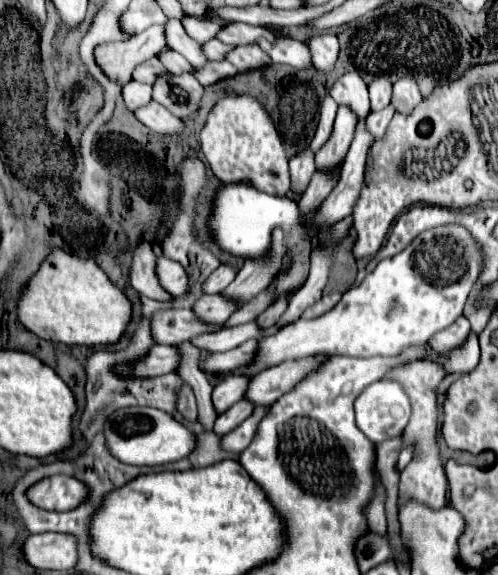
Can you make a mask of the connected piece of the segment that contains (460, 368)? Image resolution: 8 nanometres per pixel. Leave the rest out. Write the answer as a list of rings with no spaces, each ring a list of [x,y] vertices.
[[[471,332],[471,334],[469,334],[469,340],[467,340],[461,348],[449,352],[445,358],[437,356],[437,354],[431,350],[429,356],[427,356],[427,360],[439,362],[441,366],[445,366],[445,370],[447,370],[449,374],[455,374],[455,372],[467,374],[467,372],[471,372],[471,370],[479,364],[479,340],[477,340],[477,336]]]

